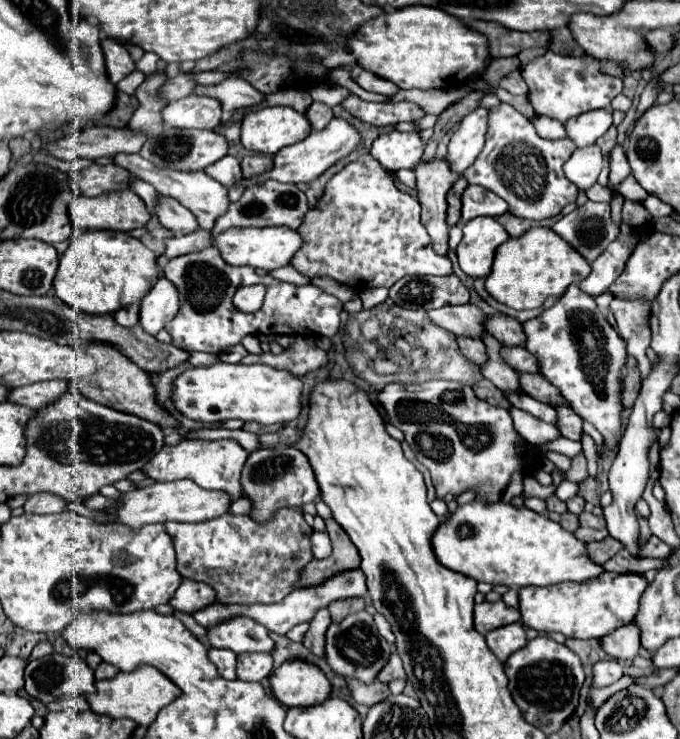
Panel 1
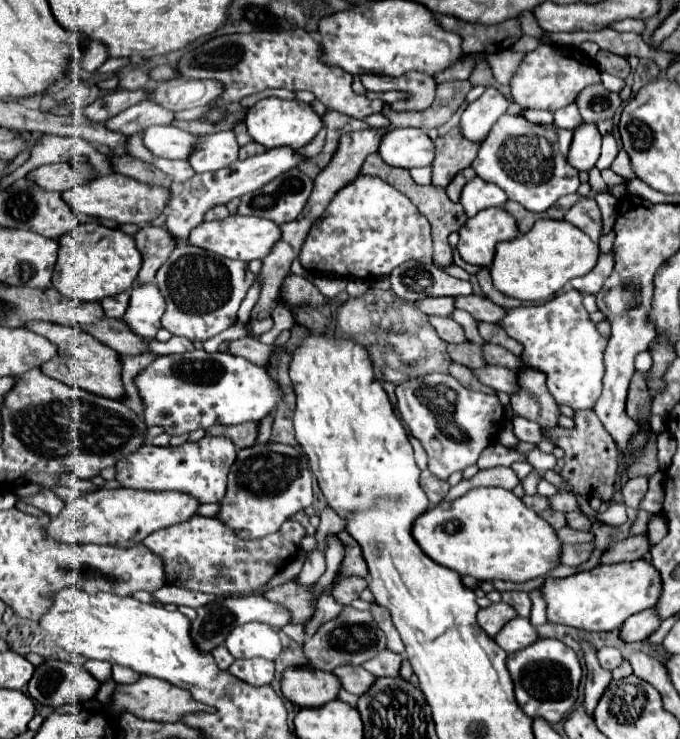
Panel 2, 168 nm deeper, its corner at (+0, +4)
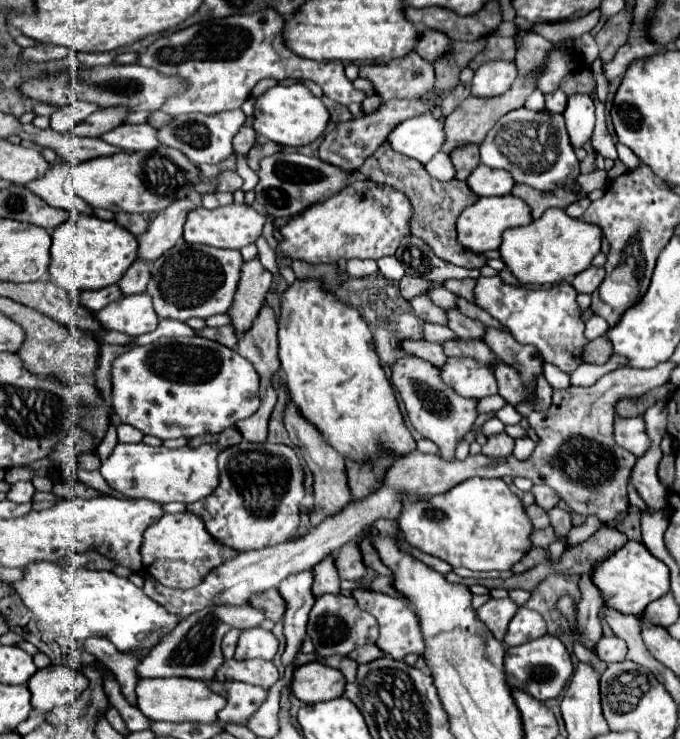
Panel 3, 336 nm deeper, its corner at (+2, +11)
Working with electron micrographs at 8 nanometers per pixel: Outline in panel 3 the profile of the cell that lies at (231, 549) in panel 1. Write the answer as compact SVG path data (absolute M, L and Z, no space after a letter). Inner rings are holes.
M180 512L180 514L164 514L156 524L146 528L140 554L144 570L148 570L148 574L152 574L160 584L168 588L188 590L200 584L200 580L204 580L204 576L208 576L212 568L218 568L224 560L232 560L232 556L238 556L240 552L232 552L232 548L216 544L216 540L208 536L204 522L196 514Z

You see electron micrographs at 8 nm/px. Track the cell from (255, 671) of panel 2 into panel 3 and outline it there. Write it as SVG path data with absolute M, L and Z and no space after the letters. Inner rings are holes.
M224 660L224 664L216 672L218 680L240 680L248 684L256 684L262 688L270 688L278 678L278 670L270 660Z

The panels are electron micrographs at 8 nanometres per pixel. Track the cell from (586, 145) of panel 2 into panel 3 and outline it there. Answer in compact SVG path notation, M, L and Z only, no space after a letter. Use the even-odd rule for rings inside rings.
M574 94L568 98L568 106L564 110L566 128L570 142L574 148L582 148L586 142L592 140L594 130L594 100L590 96Z

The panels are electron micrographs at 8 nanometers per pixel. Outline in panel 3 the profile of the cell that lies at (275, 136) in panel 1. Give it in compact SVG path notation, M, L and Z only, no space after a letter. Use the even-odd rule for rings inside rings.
M274 86L256 98L254 104L254 124L252 128L266 140L278 142L282 146L304 146L314 142L326 128L330 114L320 98L316 98L306 86Z

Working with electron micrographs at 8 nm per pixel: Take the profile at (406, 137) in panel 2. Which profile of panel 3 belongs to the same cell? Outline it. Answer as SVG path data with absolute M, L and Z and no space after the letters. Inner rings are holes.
M422 114L400 122L390 132L388 142L392 144L392 150L416 158L424 164L444 144L444 130L432 114Z

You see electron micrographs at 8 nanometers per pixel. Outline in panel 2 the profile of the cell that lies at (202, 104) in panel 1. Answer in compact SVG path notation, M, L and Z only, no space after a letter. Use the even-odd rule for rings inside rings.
M140 101L128 107L126 111L118 113L116 117L108 119L104 125L108 131L130 137L138 131L144 131L150 125L168 125L172 123L172 119L174 119L172 111L166 111L164 107L158 107L156 103L150 103L150 101Z

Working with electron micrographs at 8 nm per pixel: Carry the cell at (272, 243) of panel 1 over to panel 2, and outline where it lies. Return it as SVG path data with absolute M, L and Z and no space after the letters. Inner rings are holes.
M228 215L222 221L204 221L198 227L192 229L188 243L200 249L206 249L210 253L228 257L228 259L240 259L240 261L252 261L266 257L266 251L278 241L280 227L270 223L268 219L258 217L244 217L244 215Z

